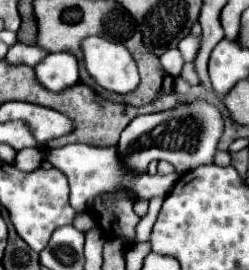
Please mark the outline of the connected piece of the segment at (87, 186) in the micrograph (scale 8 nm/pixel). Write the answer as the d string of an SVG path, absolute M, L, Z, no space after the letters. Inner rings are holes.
M66 145L62 149L48 151L46 159L68 177L68 183L70 183L70 205L78 213L88 211L92 207L92 201L94 201L96 195L110 193L114 189L134 189L138 197L146 197L146 199L150 199L152 195L166 197L172 191L172 187L174 187L174 183L178 179L178 173L162 177L162 175L148 175L148 173L144 173L144 175L132 175L132 173L124 171L124 167L118 161L116 147Z

